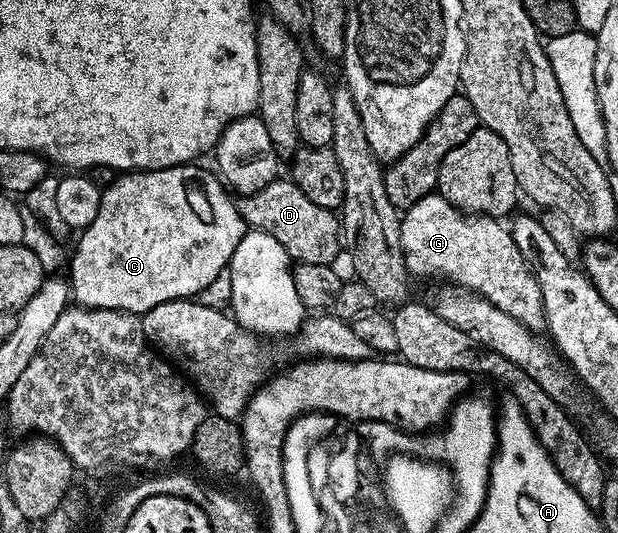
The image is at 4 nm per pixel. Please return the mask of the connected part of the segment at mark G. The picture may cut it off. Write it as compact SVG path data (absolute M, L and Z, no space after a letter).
M431 194L420 198L420 202L405 209L402 216L400 242L402 252L406 256L407 273L414 275L415 272L418 276L443 276L443 281L453 282L460 288L469 288L477 296L483 296L488 302L492 302L492 306L504 310L504 314L512 314L512 318L516 318L531 330L546 328L540 282L526 263L526 259L520 254L509 227L501 219L467 214L452 202L445 200L443 196Z

